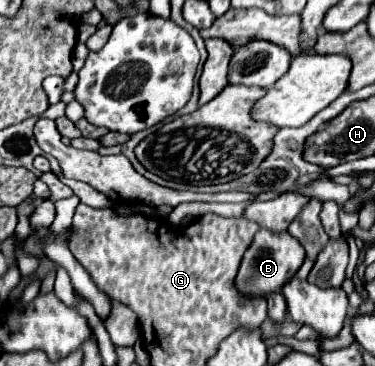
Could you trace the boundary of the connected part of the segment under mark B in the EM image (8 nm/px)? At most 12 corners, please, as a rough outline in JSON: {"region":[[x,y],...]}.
{"region":[[260,229],[236,275],[238,291],[280,291],[304,261],[292,235]]}

